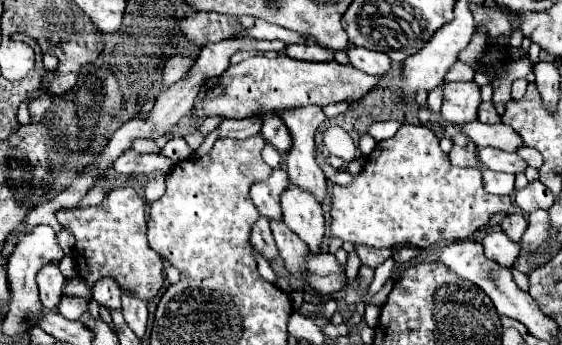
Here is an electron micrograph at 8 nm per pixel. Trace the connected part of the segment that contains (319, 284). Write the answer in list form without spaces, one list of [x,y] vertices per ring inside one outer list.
[[[307,253],[305,257],[305,283],[311,289],[317,289],[323,295],[337,293],[347,287],[345,271],[339,267],[335,255],[331,253]]]

